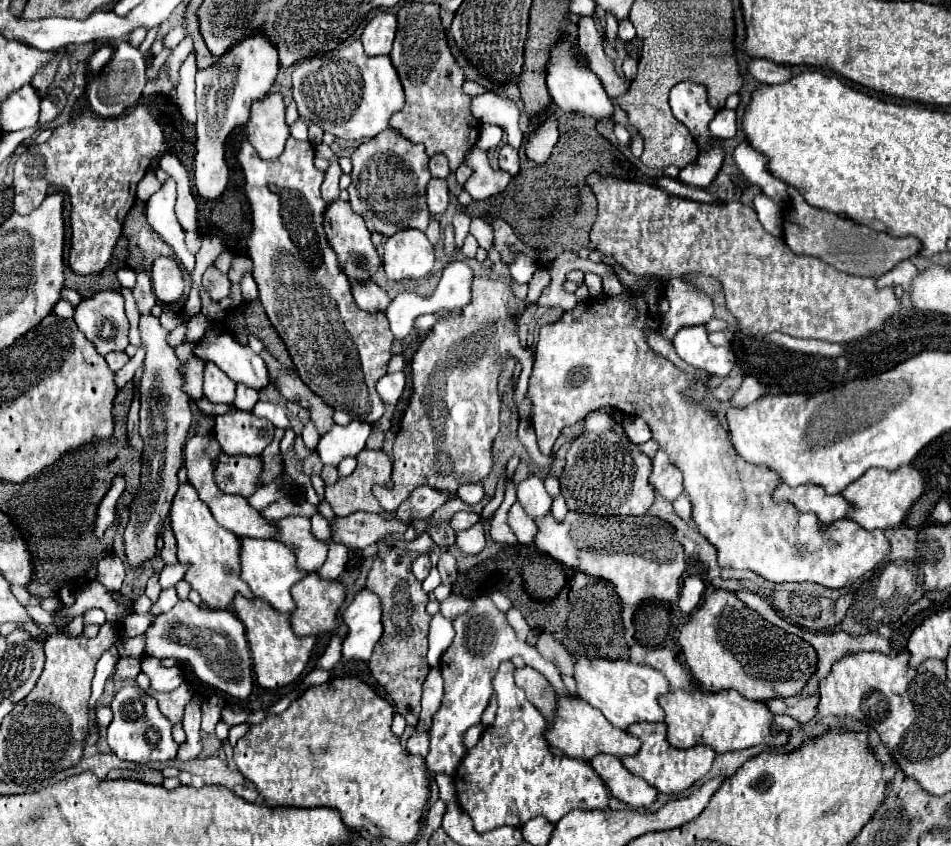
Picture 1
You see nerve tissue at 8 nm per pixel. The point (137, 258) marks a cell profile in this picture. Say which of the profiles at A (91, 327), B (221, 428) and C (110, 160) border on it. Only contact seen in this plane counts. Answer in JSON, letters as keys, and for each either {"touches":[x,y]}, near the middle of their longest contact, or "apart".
{"A":"apart","B":"apart","C":{"touches":[126,215]}}

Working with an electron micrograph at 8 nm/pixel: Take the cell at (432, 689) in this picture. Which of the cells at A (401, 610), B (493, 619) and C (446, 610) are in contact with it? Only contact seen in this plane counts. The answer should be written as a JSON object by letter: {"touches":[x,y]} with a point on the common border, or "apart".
{"A":{"touches":[420,696]},"B":{"touches":[441,698]},"C":"apart"}

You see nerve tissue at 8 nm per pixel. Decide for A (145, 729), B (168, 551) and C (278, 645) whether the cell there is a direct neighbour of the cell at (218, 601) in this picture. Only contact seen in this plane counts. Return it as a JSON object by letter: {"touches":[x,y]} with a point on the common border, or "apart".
{"A":"apart","B":{"touches":[175,539]},"C":{"touches":[241,595]}}

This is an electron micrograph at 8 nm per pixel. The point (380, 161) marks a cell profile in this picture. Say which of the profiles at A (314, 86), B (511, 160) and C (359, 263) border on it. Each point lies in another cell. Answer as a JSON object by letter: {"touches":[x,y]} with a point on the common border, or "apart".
{"A":{"touches":[372,137]},"B":"apart","C":{"touches":[360,216]}}

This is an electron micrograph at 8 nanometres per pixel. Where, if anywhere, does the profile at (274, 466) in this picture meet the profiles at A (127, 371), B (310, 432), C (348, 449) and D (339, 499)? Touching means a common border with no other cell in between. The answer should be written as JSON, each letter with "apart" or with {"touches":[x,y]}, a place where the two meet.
{"A":"apart","B":"apart","C":"apart","D":"apart"}

